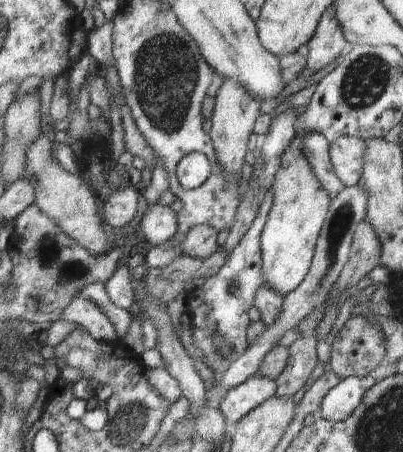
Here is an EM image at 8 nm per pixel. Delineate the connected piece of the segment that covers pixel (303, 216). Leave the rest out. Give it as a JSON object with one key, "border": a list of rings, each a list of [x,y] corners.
{"border":[[[289,146],[281,153],[279,169],[268,189],[273,193],[273,203],[260,233],[261,271],[264,271],[264,285],[284,298],[297,289],[307,274],[330,201],[313,177],[305,157]]]}

